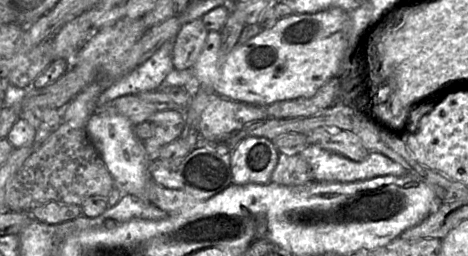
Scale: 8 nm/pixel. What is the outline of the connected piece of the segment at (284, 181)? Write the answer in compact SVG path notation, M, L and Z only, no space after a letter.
M279 154L270 182L284 186L301 186L312 181L310 167L300 154Z

